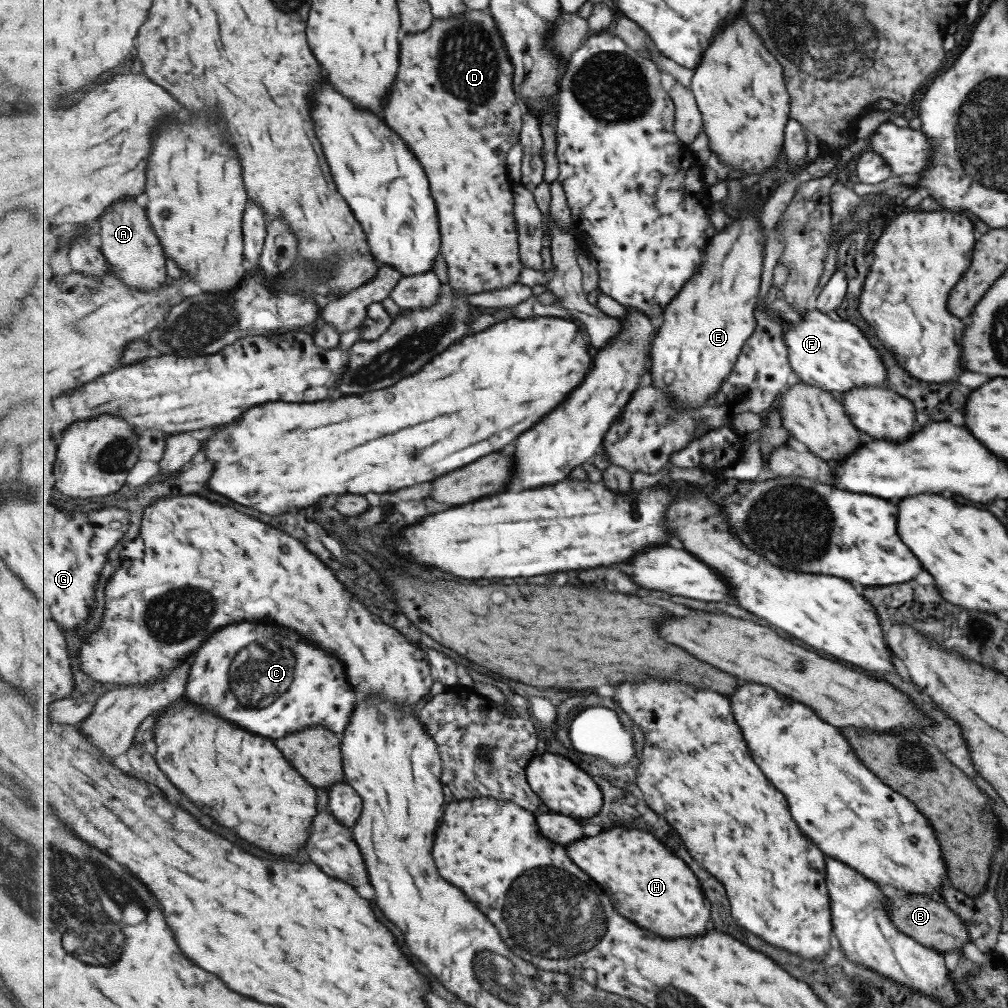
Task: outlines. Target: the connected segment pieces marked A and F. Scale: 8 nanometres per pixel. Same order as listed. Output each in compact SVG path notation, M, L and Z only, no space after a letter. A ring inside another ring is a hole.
M125 198L113 204L113 208L109 208L99 220L101 249L111 270L129 287L145 292L159 289L169 280L165 249L149 218L147 210L139 206L135 198Z
M817 309L805 311L799 319L791 316L787 319L791 327L784 333L784 338L796 380L838 395L853 390L853 387L886 386L887 370L881 357L851 321Z

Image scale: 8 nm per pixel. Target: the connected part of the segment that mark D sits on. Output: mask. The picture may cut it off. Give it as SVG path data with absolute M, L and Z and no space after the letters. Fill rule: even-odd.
M467 10L459 15L453 15L447 19L434 19L433 25L429 29L420 33L406 33L401 44L401 66L397 73L397 84L393 83L393 91L387 95L385 101L384 118L389 127L393 127L403 139L409 142L409 147L413 144L413 152L421 156L421 164L427 171L429 181L431 181L432 195L436 198L438 217L440 218L440 234L442 235L442 255L449 264L450 285L457 291L465 293L479 294L479 292L489 292L498 288L505 288L519 283L519 274L524 270L520 254L520 237L517 233L517 221L514 209L516 208L515 184L509 180L508 154L517 144L520 144L522 128L524 127L524 114L526 106L519 100L519 94L515 91L515 81L513 81L513 61L509 57L509 51L505 47L503 35L497 27L495 17L489 10Z

